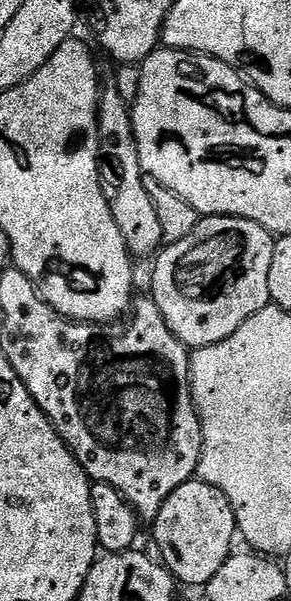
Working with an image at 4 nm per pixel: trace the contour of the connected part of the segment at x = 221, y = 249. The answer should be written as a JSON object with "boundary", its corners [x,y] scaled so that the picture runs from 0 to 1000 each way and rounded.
{"boundary":[[[708,358],[684,366],[660,391],[632,391],[632,398],[570,408],[526,436],[529,463],[515,468],[512,486],[536,511],[550,511],[550,524],[564,524],[564,537],[577,537],[577,551],[591,551],[643,581],[698,581],[784,564],[856,527],[931,506],[921,449],[935,444],[945,399],[945,389],[893,378],[893,371],[866,371],[835,361]]]}

